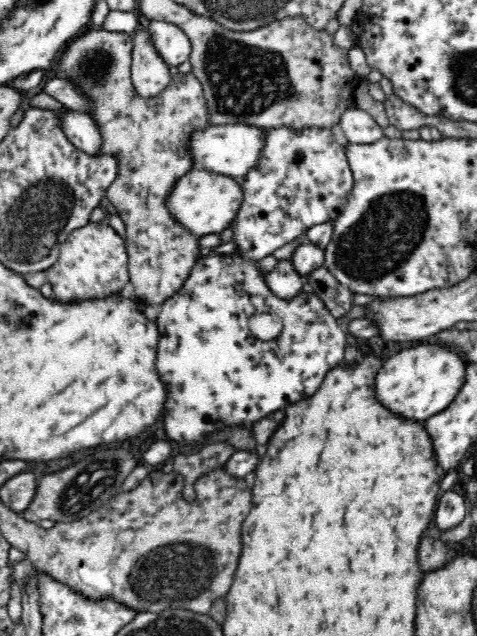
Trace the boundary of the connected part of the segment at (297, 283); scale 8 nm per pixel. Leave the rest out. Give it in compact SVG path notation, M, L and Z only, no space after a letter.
M291 259L279 260L275 268L265 274L265 282L269 289L287 301L303 293L304 277L297 273Z

